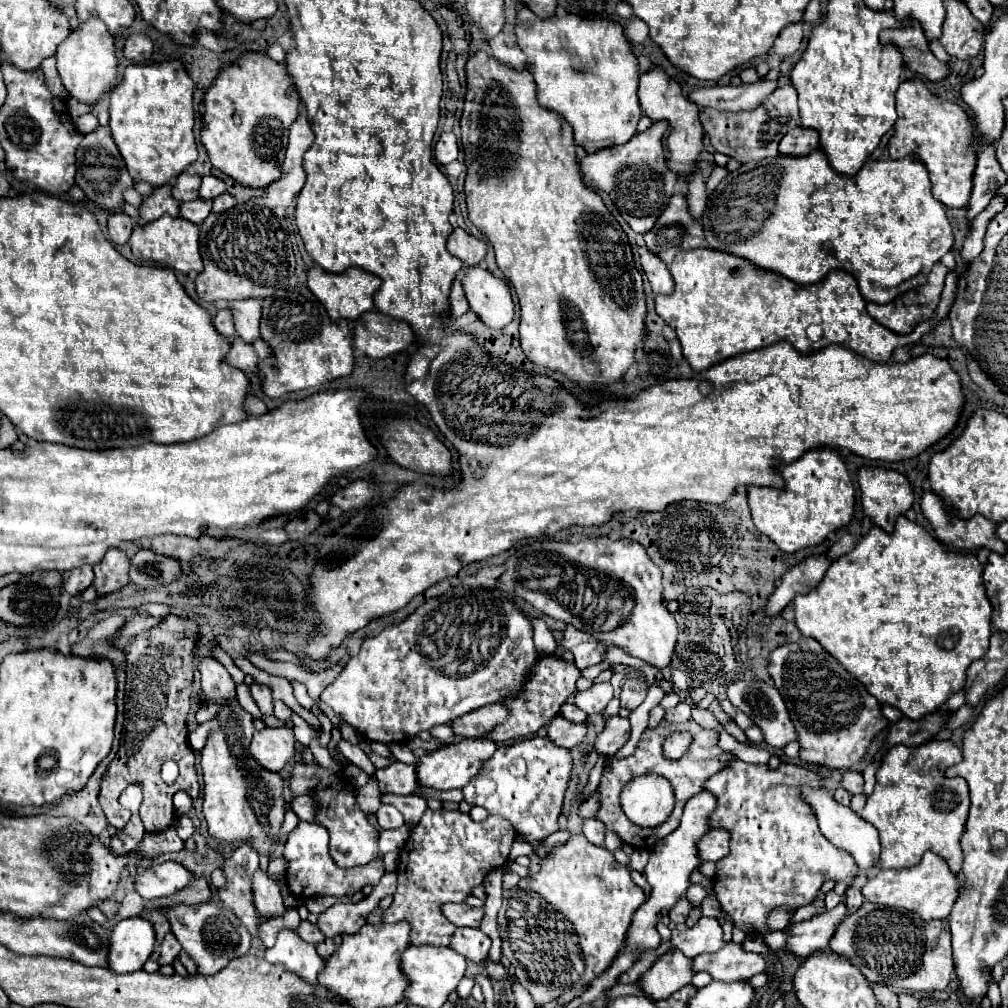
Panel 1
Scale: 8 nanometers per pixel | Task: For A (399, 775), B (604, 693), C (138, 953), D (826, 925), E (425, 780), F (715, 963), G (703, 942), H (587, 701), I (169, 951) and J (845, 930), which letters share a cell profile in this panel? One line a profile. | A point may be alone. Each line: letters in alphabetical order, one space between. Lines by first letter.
A
B H
C
D
E
F
G
I
J

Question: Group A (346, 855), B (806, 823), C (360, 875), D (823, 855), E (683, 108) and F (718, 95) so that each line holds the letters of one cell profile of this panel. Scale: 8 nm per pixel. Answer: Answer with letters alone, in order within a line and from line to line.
A
B D
C
E
F

